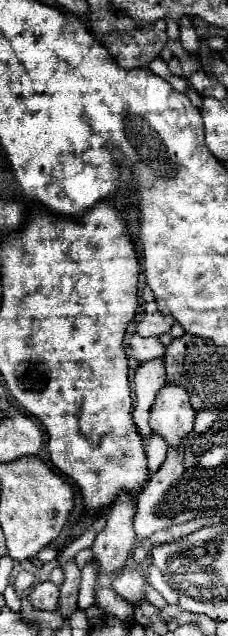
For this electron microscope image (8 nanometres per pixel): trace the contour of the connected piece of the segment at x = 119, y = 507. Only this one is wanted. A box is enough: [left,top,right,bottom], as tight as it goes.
[94,492,136,572]

